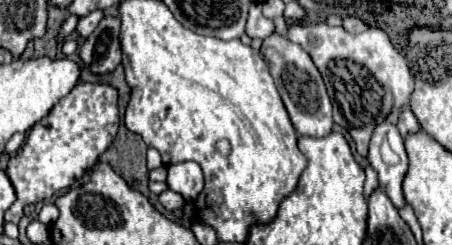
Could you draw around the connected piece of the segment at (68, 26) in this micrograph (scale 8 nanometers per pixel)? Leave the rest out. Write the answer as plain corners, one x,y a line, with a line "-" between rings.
70,16
70,18
66,18
64,22
62,22
62,26
60,26
60,32
58,32
58,42
64,42
72,32
74,32
74,28
76,28
76,24
78,24
78,18
76,16

